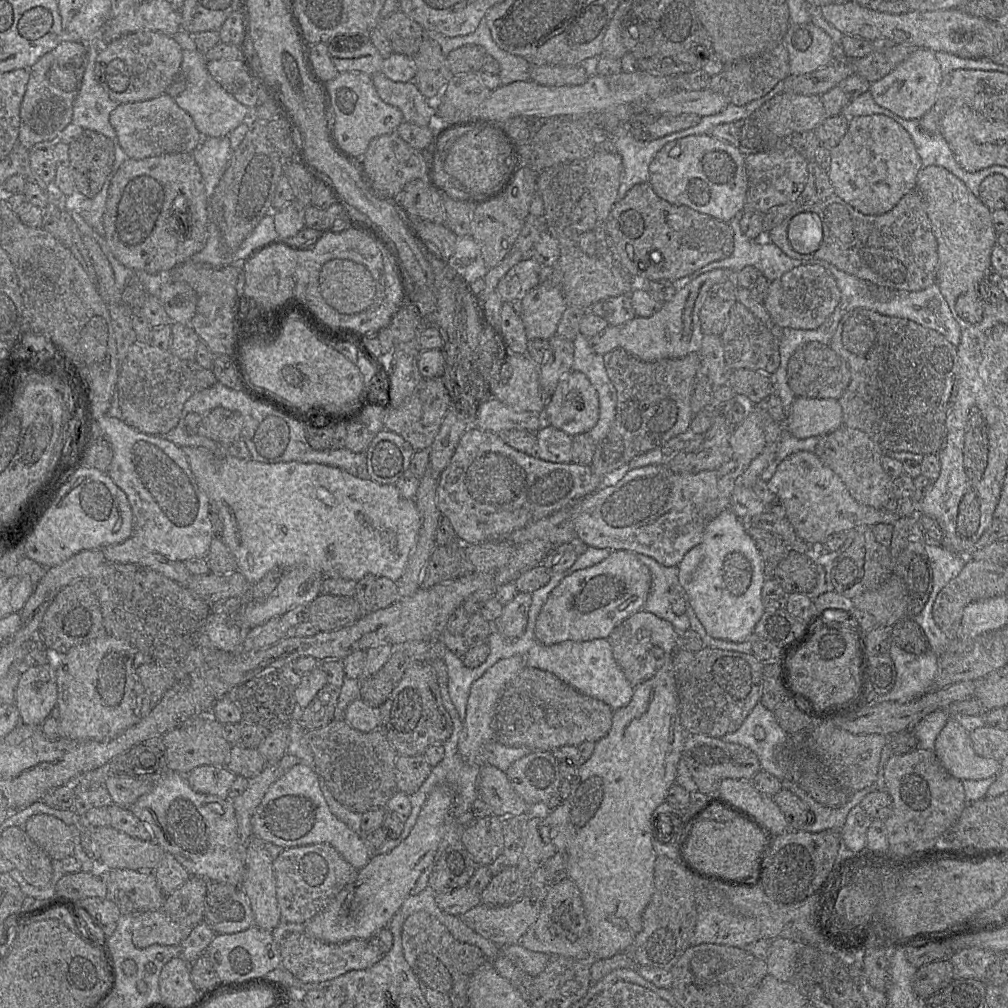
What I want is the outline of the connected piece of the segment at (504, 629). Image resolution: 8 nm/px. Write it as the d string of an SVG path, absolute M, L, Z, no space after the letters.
M518 592L512 601L503 606L502 614L492 623L502 637L516 640L524 633L530 605L531 593Z

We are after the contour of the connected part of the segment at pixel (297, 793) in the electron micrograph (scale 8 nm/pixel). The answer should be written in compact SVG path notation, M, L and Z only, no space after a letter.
M296 764L267 790L252 818L253 835L283 848L326 843L334 847L357 870L367 865L370 848L363 839L329 809L318 775L305 764Z

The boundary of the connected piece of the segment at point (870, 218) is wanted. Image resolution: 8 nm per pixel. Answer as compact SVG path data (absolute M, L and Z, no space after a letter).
M915 187L906 193L888 212L880 215L866 215L839 196L831 195L811 206L797 206L776 227L768 231L765 240L775 244L783 253L793 259L824 260L839 270L891 291L919 291L935 284L938 266L938 246L924 199Z

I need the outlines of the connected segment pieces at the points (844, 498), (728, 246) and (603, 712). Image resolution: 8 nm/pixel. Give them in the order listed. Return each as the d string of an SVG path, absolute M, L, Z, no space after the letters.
M797 451L788 455L778 464L775 473L767 481L767 487L784 507L785 518L799 541L812 547L819 547L832 534L861 525L893 523L896 519L884 509L875 509L854 500L839 476L814 452Z
M649 183L634 185L615 203L606 223L606 242L615 261L634 280L674 282L709 263L728 258L734 249L729 223L661 199Z
M525 667L506 686L495 709L494 739L510 747L553 751L561 746L578 747L585 741L597 742L612 725L614 710L605 702L581 694L554 674Z

